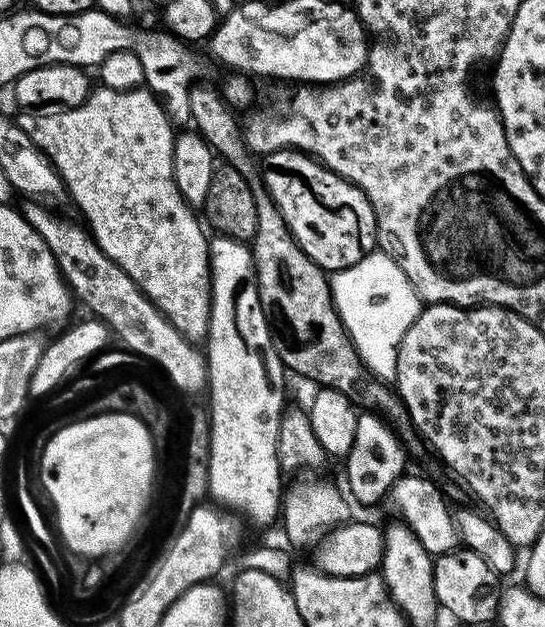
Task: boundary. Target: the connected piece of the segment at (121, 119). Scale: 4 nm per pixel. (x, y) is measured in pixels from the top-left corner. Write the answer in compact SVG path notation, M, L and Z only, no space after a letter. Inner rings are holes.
M105 86L92 90L90 95L81 105L68 107L66 109L47 109L42 113L23 113L17 119L21 129L32 139L33 145L45 154L48 162L55 168L57 174L63 181L66 194L71 194L73 202L79 206L83 214L82 222L86 230L91 232L98 247L111 258L117 266L138 285L149 301L158 309L168 322L172 323L186 339L192 341L203 341L207 338L207 326L211 320L211 252L209 250L208 236L203 236L204 224L195 220L196 212L184 202L181 193L177 189L177 181L173 177L173 145L177 134L176 128L171 122L159 101L147 89L136 89L134 91L114 91Z

